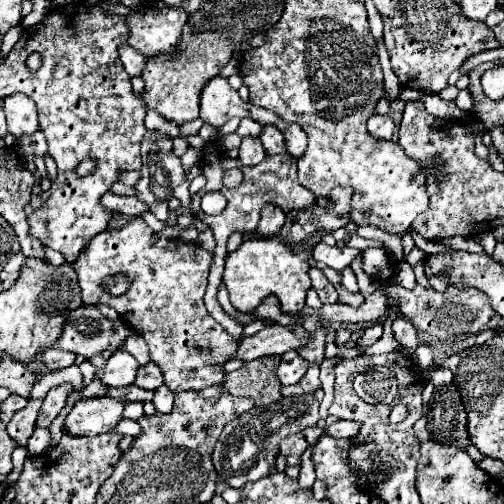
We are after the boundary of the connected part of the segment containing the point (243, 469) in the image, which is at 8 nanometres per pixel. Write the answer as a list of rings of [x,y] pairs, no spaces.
[[[294,395],[268,407],[254,407],[232,419],[228,425],[224,425],[212,453],[218,479],[226,481],[230,487],[242,487],[244,483],[268,477],[272,465],[280,455],[280,441],[284,437],[300,433],[308,425],[316,425],[320,419],[318,405],[320,403],[312,395]]]

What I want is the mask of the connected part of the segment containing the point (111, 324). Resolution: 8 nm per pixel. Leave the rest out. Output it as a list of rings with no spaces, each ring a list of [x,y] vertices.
[[[88,305],[70,311],[54,347],[90,357],[104,349],[116,351],[130,333],[132,329],[128,323],[124,323],[122,319],[108,321],[98,311],[98,307]]]

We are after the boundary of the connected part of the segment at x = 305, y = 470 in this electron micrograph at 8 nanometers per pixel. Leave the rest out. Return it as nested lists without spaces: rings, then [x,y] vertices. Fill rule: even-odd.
[[[310,449],[306,451],[306,455],[304,455],[304,459],[302,459],[302,465],[300,465],[300,467],[302,467],[302,469],[300,469],[298,483],[300,483],[300,487],[310,489],[310,487],[314,485],[314,481],[316,481],[316,475],[314,475],[314,465],[312,465],[312,461],[310,461]]]

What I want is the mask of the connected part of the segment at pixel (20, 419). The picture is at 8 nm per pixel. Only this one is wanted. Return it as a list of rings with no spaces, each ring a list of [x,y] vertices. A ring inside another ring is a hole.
[[[30,401],[24,409],[16,411],[8,423],[8,435],[20,443],[20,445],[26,445],[28,437],[32,435],[34,431],[34,423],[36,423],[36,413],[40,409],[40,401]]]

